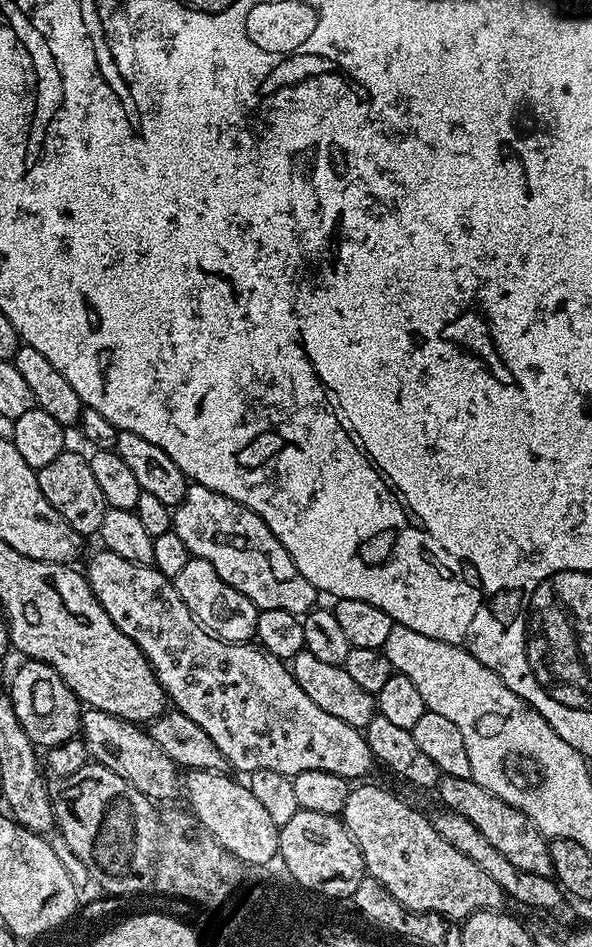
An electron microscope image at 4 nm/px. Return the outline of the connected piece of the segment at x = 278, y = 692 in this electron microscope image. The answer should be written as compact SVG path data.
M107 550L99 551L89 558L86 575L90 590L98 598L102 610L106 610L106 614L110 614L110 622L114 622L114 626L118 626L118 630L122 630L122 634L142 650L171 707L186 714L190 722L198 722L233 769L236 767L243 774L274 770L291 777L302 774L302 770L326 770L343 776L349 782L367 777L364 775L374 765L374 757L361 729L351 728L342 722L342 718L334 718L334 714L326 714L326 710L310 702L302 686L294 682L285 661L252 642L231 644L219 640L192 617L190 610L186 610L186 602L178 598L175 583L157 568L126 562L126 558L118 558L118 554Z

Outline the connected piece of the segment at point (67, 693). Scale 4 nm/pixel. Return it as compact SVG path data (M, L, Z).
M25 659L24 665L12 676L10 695L14 714L18 714L18 722L22 722L22 730L26 730L26 738L36 745L37 749L47 750L58 747L73 739L81 731L82 705L72 693L70 686L46 662Z

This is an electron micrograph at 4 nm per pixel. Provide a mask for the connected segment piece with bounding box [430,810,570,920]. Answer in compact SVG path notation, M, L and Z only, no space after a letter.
M439 811L431 813L430 816L434 830L438 830L438 834L442 834L442 838L446 838L450 846L454 846L454 850L466 854L466 858L470 858L470 862L474 862L478 870L486 870L486 875L494 882L498 882L498 886L509 901L517 900L518 903L525 904L528 908L537 908L540 912L553 912L560 920L567 918L569 897L552 876L530 874L526 870L518 870L514 862L508 861L498 850L494 850L494 846L483 836L482 830L478 830L478 826L470 822L470 818L462 818L462 814L457 812Z

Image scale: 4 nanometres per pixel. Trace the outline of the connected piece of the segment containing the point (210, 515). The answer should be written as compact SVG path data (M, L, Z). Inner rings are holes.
M189 483L182 502L172 513L172 531L186 542L186 550L198 560L210 562L234 590L246 594L256 609L286 610L303 617L317 607L317 588L294 566L290 554L274 534L246 506L201 484Z

